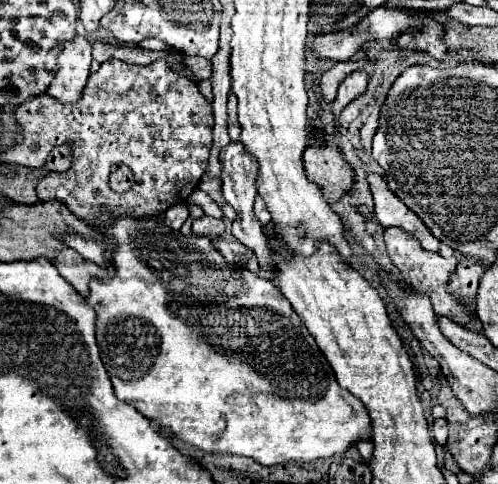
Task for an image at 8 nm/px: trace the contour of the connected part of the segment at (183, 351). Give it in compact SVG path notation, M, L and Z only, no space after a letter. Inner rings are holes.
M118 217L114 223L106 223L104 229L100 229L106 239L92 239L92 237L82 237L74 233L62 233L62 243L68 247L76 249L80 255L88 257L100 267L112 265L116 273L112 279L92 279L90 281L90 293L86 297L86 303L96 311L96 341L100 347L100 357L102 363L108 371L108 377L112 381L114 393L120 401L134 405L144 417L154 419L160 427L170 429L180 441L186 441L206 453L232 453L232 455L244 455L252 457L262 465L278 465L284 461L316 461L316 459L326 459L336 453L344 453L350 445L358 443L360 439L372 439L372 421L368 415L368 409L350 395L346 389L342 389L334 377L334 371L330 363L326 361L324 353L318 349L314 337L306 331L302 319L298 319L296 311L290 307L288 299L280 293L280 289L258 275L254 275L248 269L240 269L230 265L222 253L212 245L210 239L198 237L198 235L182 235L180 231L170 229L164 225L158 217L144 217L144 219L130 219Z

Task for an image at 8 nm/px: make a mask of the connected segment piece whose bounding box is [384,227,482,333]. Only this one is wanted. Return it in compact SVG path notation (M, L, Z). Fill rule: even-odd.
M390 227L390 231L384 231L384 241L386 241L386 247L388 247L390 259L400 269L404 281L410 283L410 287L418 287L418 291L426 291L436 315L448 317L454 323L458 323L458 325L462 325L462 327L466 327L466 329L470 329L474 333L482 333L480 319L470 313L466 303L462 303L458 297L450 295L448 289L446 289L446 285L450 281L450 275L456 271L456 265L458 265L456 257L444 259L442 255L434 255L434 253L422 251L422 247L418 247L418 243L414 243L414 239L410 239L406 235L406 231L398 231L396 227Z

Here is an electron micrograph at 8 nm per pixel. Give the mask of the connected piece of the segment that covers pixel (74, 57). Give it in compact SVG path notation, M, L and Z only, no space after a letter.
M84 37L74 39L74 43L70 43L70 47L66 47L62 55L58 55L60 69L46 93L64 105L76 103L86 87L90 63L92 63L92 45Z

